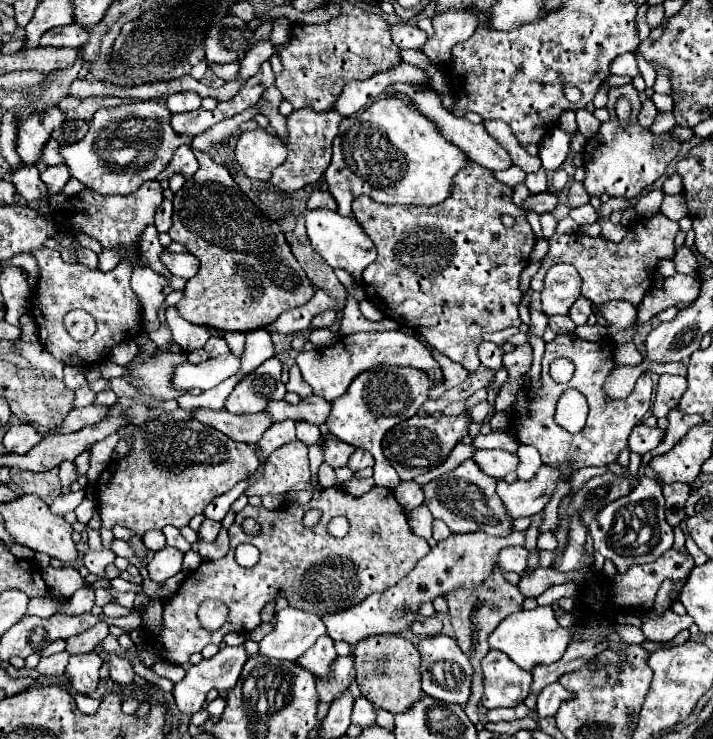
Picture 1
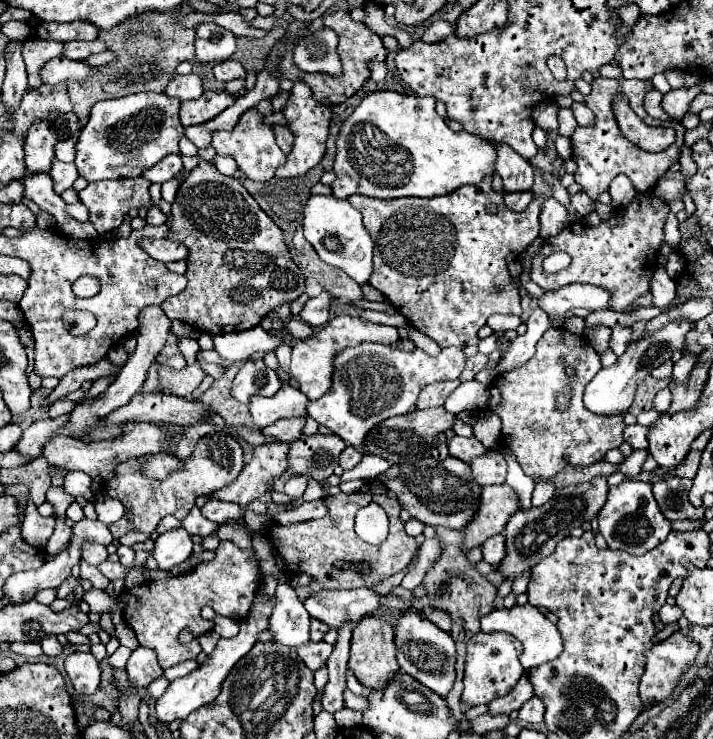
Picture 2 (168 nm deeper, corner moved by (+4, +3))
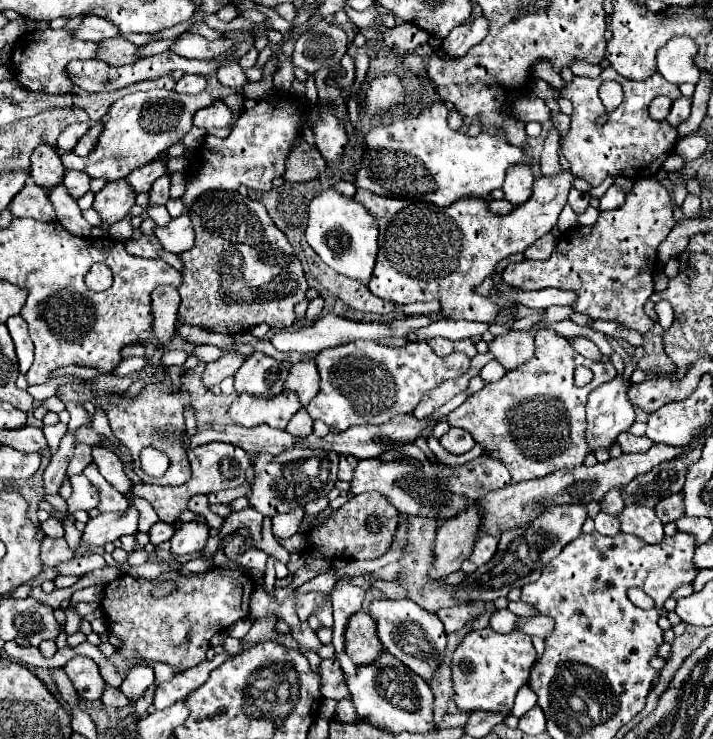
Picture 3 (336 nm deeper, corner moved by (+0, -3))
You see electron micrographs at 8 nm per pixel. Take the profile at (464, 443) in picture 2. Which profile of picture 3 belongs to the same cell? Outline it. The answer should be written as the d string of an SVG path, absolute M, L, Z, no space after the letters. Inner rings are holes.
M451 428L447 434L443 434L439 444L451 454L465 454L465 452L469 452L475 446L475 440L473 440L473 436L467 430Z

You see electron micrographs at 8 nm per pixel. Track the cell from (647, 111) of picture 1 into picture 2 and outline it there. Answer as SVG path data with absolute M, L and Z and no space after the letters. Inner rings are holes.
M651 90L647 96L645 96L645 110L651 118L657 118L657 120L669 120L669 116L665 114L665 110L661 108L661 100L663 96L659 94L659 90Z

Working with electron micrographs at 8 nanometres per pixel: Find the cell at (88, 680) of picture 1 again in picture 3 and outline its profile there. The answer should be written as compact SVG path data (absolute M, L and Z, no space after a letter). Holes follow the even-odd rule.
M75 656L67 662L65 672L73 682L73 688L81 700L99 700L103 694L103 678L99 674L97 664L91 658Z

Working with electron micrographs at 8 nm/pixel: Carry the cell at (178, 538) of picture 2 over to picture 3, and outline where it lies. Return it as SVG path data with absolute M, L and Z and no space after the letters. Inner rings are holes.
M187 522L183 524L171 538L171 554L187 556L193 552L199 552L209 538L209 526L199 522Z

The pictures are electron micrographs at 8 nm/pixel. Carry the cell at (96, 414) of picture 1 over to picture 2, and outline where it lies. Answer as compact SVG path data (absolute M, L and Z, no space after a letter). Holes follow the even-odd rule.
M63 414L59 418L45 418L45 420L39 420L35 422L33 426L29 426L21 440L15 444L15 450L19 450L23 456L27 458L37 458L39 456L39 450L43 448L43 444L61 432L61 428L65 426L65 422L69 420L69 414Z

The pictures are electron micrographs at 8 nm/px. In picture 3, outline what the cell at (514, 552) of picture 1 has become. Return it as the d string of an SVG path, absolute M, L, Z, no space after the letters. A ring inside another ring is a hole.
M491 534L479 536L479 538L477 538L477 544L475 544L475 548L473 548L473 554L469 556L469 560L471 560L473 564L477 564L477 566L487 564L487 562L495 556L497 544L499 544L499 540L497 540L495 536L491 536Z

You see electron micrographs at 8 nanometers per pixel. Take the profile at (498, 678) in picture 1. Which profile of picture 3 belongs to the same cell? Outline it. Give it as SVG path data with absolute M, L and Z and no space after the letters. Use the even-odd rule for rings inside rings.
M491 628L473 630L465 636L453 654L455 704L463 712L511 712L517 690L527 684L529 670L535 664L535 648L531 636L523 632L497 634Z

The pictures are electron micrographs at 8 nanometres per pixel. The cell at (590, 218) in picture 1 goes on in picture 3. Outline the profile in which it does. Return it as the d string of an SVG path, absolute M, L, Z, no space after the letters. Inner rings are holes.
M571 188L571 192L569 192L569 204L575 210L575 214L583 214L585 208L589 206L589 194Z

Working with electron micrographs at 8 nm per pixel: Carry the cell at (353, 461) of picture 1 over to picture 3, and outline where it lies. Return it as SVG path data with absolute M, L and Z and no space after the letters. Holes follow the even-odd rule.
M341 456L341 462L339 462L339 480L347 480L349 482L357 464L359 464L359 460L355 456Z

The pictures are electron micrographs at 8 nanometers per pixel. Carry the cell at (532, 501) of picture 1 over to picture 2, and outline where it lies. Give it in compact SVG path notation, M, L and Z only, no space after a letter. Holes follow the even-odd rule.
M507 484L483 486L479 510L475 512L475 518L471 518L471 526L463 530L463 550L481 546L485 538L499 534L507 520L515 514L517 504L519 496Z

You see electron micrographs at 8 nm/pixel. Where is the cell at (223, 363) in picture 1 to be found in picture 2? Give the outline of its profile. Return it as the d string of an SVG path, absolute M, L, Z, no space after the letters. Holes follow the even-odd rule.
M255 326L245 332L231 332L231 334L219 334L215 336L215 350L223 358L223 366L229 368L237 362L249 360L255 352L269 352L275 350L285 342L283 334L271 334L263 330L261 326Z

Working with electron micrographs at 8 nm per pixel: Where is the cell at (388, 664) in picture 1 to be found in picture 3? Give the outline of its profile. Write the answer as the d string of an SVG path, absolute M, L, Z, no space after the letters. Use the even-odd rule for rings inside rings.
M357 612L355 616L351 616L345 640L345 652L355 666L371 666L383 654L383 644L377 636L377 624L365 612Z

